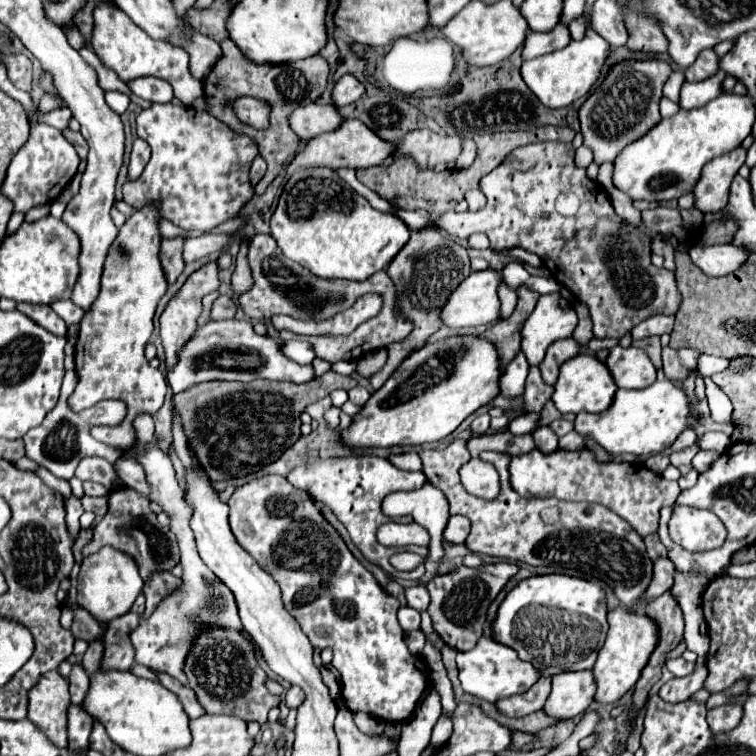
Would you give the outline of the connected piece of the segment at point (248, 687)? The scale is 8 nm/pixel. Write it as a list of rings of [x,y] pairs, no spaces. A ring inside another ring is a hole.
[[[209,627],[193,639],[183,667],[189,687],[197,693],[207,713],[229,713],[245,721],[267,721],[267,711],[279,705],[279,697],[265,689],[265,671],[261,669],[253,645],[241,637],[241,631],[229,627]],[[247,705],[247,713],[245,713]]]

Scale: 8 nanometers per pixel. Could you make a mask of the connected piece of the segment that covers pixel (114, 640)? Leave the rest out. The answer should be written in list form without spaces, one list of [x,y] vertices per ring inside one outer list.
[[[125,615],[125,617],[119,617],[119,619],[113,619],[109,625],[107,625],[107,631],[105,631],[105,639],[103,639],[103,645],[105,645],[105,655],[103,655],[103,663],[101,663],[101,669],[105,671],[127,671],[133,667],[135,663],[135,649],[131,645],[131,631],[137,629],[139,625],[139,619],[141,615]]]

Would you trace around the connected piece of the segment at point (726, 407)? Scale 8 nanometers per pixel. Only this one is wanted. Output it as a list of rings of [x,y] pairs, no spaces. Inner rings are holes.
[[[705,377],[705,395],[709,401],[711,419],[717,423],[727,423],[731,417],[731,409],[733,409],[731,401],[721,389],[717,389],[717,385],[709,377]]]

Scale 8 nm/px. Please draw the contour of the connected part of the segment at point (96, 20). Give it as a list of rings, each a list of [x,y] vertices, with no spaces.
[[[101,1],[93,9],[93,33],[91,33],[91,47],[101,59],[101,63],[113,69],[123,81],[131,81],[143,75],[155,75],[169,81],[175,89],[175,97],[181,103],[189,105],[197,97],[203,95],[203,83],[193,79],[189,73],[189,59],[185,57],[183,49],[173,49],[173,45],[165,45],[163,41],[153,41],[145,37],[143,29],[137,29],[129,17],[111,1]]]

